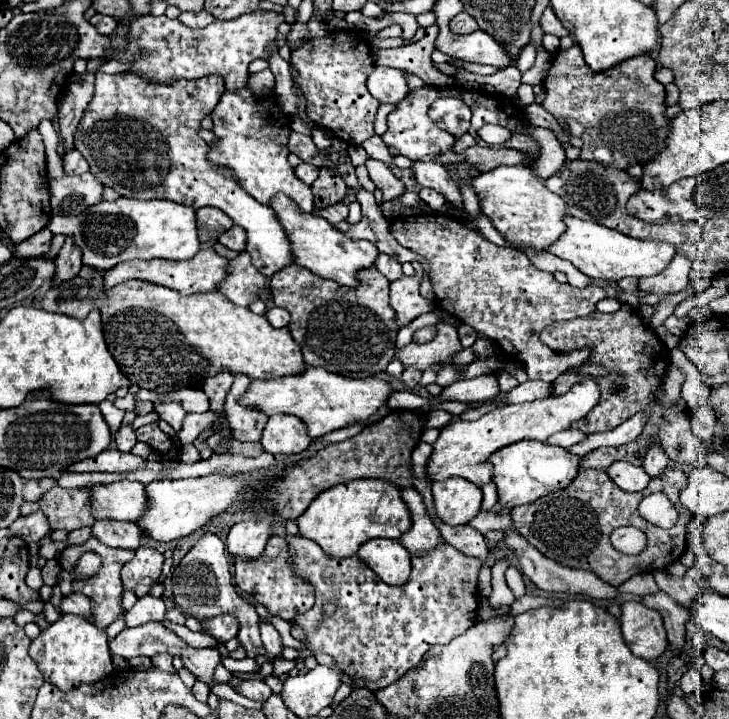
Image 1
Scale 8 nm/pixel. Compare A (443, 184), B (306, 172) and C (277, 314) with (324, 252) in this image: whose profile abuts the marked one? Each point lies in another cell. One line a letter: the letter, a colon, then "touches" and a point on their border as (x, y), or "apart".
A: apart
B: apart
C: apart

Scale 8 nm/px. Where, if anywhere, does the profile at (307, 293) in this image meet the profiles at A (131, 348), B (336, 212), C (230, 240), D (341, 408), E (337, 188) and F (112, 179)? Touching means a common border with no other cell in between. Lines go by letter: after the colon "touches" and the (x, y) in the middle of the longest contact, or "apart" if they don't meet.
A: touches (297, 344)
B: apart
C: apart
D: touches (339, 374)
E: apart
F: touches (282, 268)

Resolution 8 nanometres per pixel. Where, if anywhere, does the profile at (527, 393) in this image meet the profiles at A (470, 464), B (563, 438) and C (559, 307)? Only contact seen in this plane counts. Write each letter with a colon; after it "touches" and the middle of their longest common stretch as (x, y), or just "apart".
A: touches (526, 401)
B: apart
C: touches (541, 380)

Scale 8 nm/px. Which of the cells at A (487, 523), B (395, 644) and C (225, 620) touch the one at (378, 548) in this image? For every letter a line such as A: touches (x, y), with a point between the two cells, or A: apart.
A: apart
B: touches (381, 578)
C: apart

